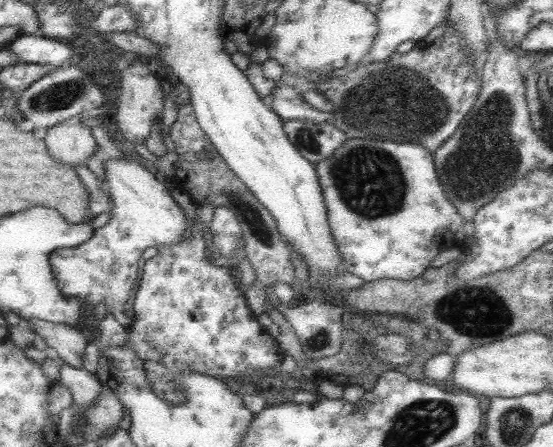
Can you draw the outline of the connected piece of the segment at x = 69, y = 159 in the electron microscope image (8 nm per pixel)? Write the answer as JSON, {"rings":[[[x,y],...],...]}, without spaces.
{"rings":[[[76,116],[48,128],[42,140],[54,161],[72,168],[85,165],[96,149],[90,129]]]}

